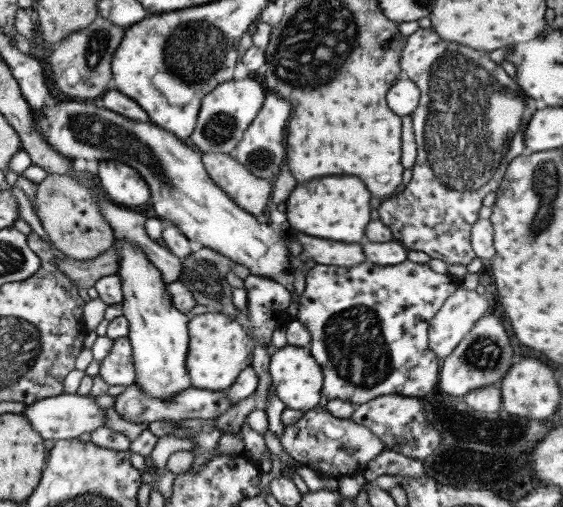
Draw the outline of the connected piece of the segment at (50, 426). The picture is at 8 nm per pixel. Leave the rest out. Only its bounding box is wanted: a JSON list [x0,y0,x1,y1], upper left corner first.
[20,393,105,445]

